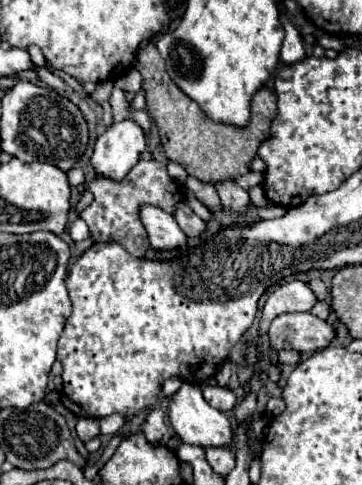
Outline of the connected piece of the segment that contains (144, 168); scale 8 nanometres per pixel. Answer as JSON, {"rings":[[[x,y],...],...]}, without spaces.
{"rings":[[[140,160],[124,180],[116,182],[106,176],[96,176],[88,182],[88,192],[92,192],[92,204],[80,212],[80,218],[88,224],[94,242],[120,242],[132,256],[144,256],[148,250],[148,236],[138,218],[138,206],[142,202],[154,204],[172,212],[174,202],[182,198],[182,190],[176,182],[168,178],[166,166],[156,160]]]}

